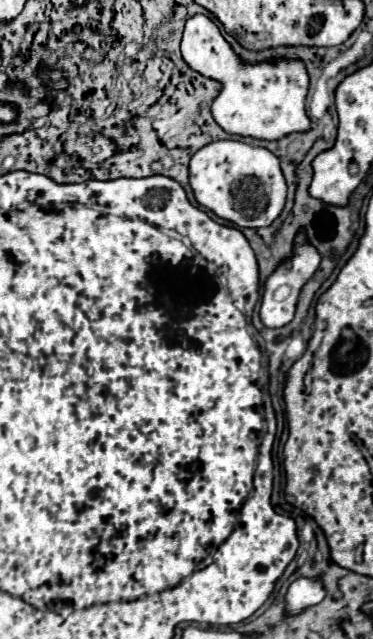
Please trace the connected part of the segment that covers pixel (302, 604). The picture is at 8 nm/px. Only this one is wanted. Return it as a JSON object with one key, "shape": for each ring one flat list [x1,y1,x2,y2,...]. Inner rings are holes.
{"shape":[[296,579,286,593,286,615,298,615,300,611,318,605,324,599,326,591,320,579]]}

